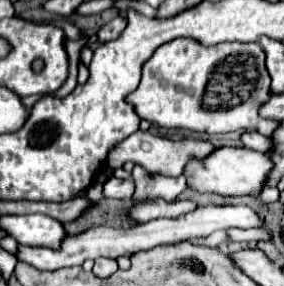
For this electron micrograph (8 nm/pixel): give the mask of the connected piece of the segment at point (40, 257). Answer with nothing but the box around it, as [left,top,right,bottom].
[17,206,265,270]

